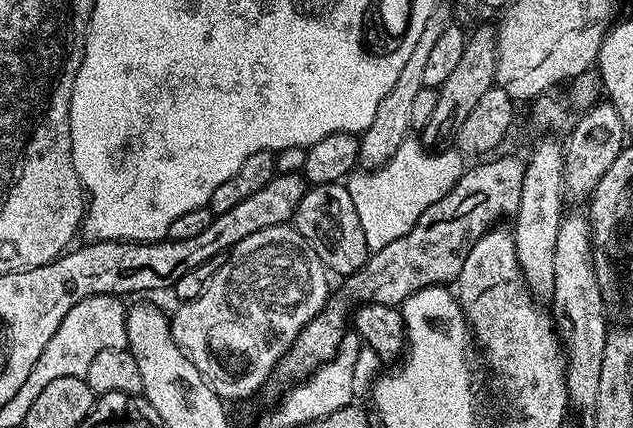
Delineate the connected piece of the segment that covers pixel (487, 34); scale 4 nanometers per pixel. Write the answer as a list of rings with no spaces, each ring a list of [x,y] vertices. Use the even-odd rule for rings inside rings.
[[[493,24],[482,25],[475,33],[471,32],[466,39],[464,55],[460,59],[456,71],[444,79],[444,83],[437,88],[438,99],[436,101],[436,111],[432,111],[432,119],[425,125],[425,140],[446,141],[455,136],[459,127],[468,119],[468,114],[472,112],[472,107],[484,95],[484,91],[495,88],[496,82],[496,59],[498,58],[498,30]]]

